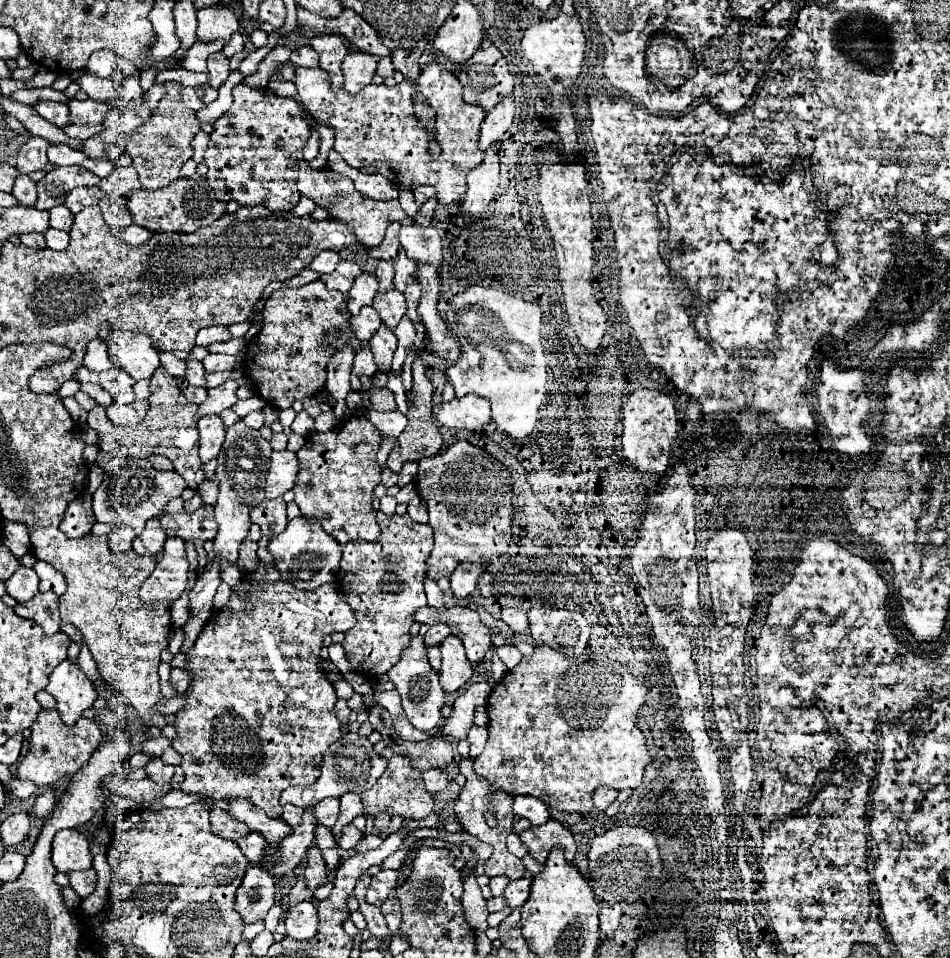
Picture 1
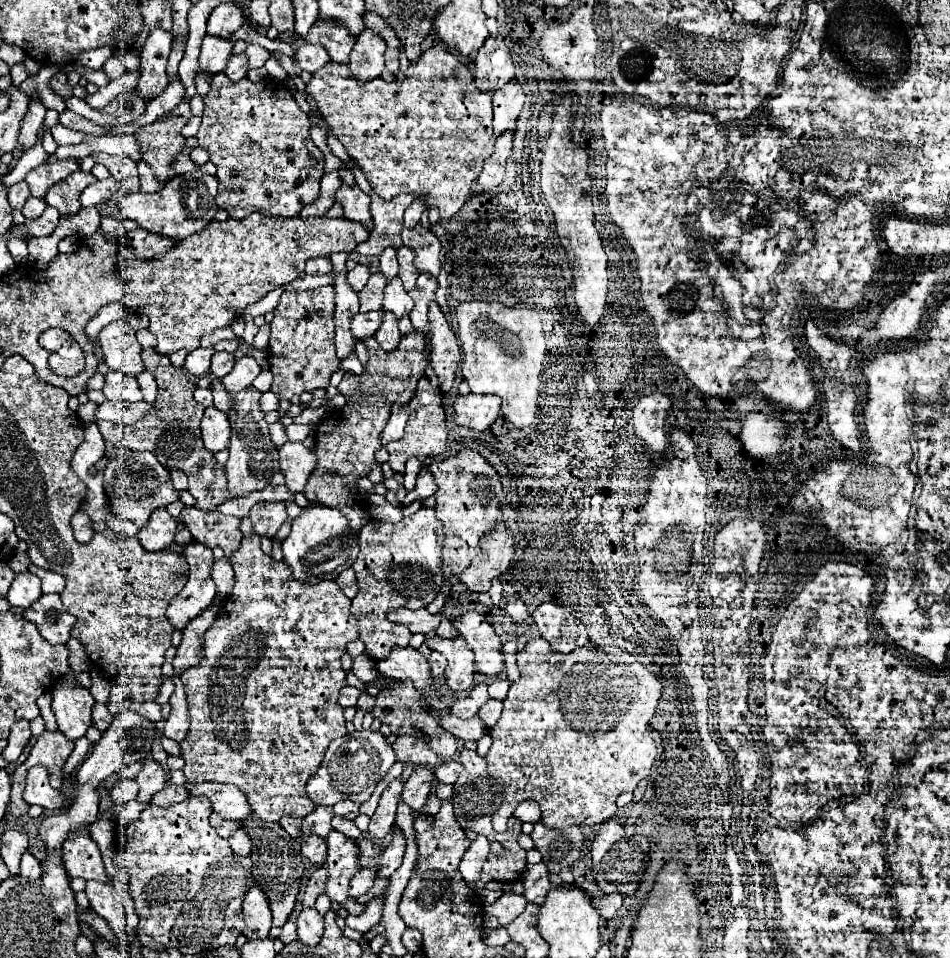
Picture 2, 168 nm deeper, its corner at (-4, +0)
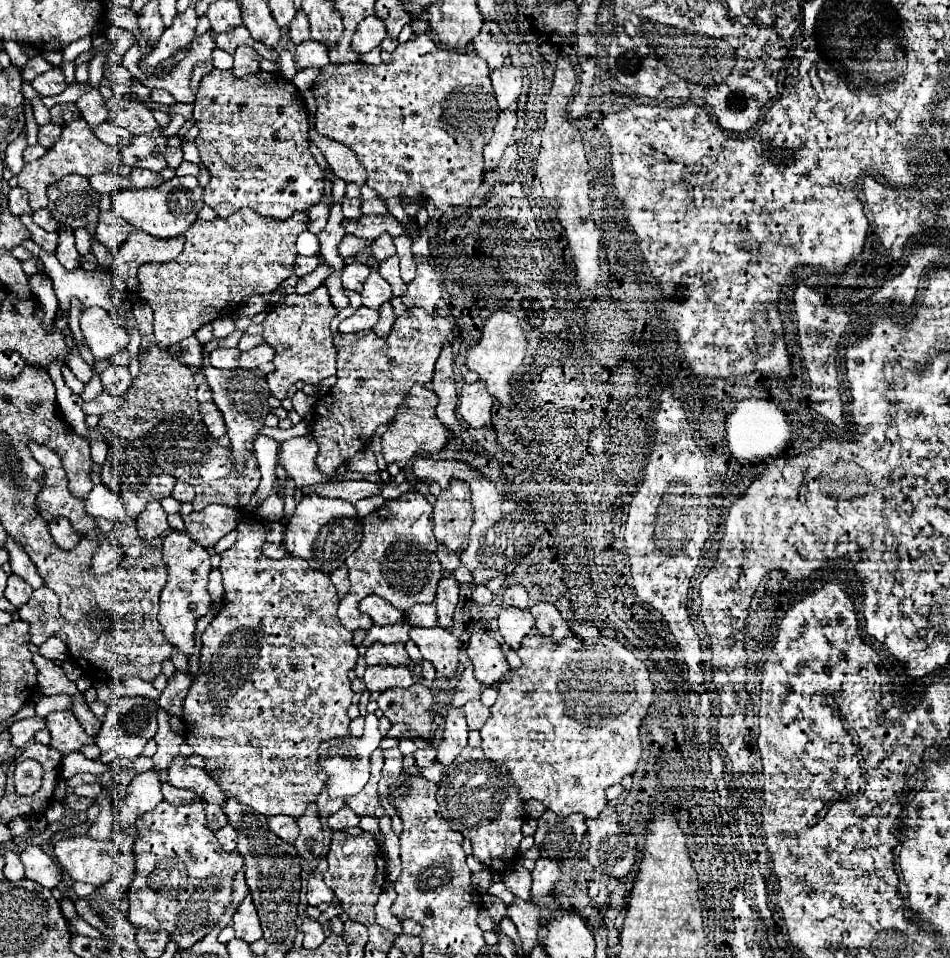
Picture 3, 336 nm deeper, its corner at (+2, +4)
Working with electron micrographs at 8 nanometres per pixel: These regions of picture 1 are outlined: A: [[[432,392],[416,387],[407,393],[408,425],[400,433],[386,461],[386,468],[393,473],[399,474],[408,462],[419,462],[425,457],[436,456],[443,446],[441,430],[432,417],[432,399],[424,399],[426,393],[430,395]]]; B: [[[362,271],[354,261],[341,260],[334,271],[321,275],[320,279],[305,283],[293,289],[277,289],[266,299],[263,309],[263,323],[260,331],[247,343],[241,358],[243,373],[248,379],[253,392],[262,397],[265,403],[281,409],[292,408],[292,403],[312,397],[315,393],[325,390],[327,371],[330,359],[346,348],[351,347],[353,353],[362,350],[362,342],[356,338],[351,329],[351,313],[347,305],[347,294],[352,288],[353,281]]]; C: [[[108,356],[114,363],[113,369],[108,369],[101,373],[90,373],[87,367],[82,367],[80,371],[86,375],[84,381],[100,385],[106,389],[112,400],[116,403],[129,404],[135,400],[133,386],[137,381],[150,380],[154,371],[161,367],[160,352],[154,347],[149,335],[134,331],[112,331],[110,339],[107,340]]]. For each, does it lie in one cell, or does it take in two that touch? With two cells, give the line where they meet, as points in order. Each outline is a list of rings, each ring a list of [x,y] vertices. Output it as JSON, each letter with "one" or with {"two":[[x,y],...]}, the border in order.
{"A":"one","B":{"two":[[319,279],[328,289],[340,290],[345,295]]},"C":{"two":[[114,366],[123,369],[135,381]]}}

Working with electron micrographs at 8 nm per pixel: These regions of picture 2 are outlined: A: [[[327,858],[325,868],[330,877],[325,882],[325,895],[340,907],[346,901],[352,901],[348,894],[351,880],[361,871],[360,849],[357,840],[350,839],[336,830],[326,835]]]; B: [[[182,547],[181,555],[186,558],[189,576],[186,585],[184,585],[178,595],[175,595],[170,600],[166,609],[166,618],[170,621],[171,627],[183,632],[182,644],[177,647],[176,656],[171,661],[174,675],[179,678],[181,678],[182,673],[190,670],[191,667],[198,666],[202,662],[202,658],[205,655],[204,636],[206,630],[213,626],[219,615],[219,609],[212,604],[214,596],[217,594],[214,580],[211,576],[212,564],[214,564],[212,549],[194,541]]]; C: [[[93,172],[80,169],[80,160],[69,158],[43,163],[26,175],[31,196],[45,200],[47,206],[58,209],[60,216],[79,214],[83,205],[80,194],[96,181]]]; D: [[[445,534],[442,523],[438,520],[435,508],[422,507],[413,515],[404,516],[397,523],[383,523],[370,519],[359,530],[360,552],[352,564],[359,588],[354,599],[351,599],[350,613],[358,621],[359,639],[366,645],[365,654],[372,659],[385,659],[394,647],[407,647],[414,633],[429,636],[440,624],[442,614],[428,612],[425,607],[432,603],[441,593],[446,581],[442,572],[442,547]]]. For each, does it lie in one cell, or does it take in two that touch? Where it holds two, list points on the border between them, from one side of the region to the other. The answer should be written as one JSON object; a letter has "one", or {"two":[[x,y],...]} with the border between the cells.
{"A":"one","B":{"two":[[212,605],[199,614],[183,632]]},"C":{"two":[[80,171],[70,172],[62,180],[56,182],[45,193],[45,199]]},"D":{"two":[[424,608],[399,607],[385,614],[388,621],[404,625],[412,634]]}}

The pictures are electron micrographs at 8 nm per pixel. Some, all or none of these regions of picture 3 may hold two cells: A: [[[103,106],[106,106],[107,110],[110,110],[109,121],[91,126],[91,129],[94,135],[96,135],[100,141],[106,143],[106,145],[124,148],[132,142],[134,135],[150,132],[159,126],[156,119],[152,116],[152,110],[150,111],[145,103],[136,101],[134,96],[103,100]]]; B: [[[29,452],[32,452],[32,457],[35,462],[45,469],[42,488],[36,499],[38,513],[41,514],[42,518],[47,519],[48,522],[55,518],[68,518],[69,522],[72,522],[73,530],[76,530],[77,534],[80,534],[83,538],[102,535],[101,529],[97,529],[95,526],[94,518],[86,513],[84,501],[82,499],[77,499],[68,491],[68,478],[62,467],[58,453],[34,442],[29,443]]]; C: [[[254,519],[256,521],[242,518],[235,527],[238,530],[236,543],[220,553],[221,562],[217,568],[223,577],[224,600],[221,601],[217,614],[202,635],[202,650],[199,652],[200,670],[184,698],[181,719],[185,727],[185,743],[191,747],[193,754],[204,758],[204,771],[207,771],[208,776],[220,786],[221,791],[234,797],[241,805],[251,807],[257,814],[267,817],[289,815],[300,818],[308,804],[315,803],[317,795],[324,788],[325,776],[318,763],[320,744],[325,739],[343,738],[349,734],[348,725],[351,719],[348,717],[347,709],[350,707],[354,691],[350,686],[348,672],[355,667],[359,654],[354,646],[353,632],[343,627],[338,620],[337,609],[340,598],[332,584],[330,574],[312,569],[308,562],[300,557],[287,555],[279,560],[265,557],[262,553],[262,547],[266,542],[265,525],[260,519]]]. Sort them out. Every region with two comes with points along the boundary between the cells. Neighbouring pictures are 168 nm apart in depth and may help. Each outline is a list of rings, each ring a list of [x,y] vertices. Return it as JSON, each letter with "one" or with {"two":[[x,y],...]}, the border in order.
{"A":{"two":[[108,121],[123,126],[133,135]]},"B":"one","C":"one"}

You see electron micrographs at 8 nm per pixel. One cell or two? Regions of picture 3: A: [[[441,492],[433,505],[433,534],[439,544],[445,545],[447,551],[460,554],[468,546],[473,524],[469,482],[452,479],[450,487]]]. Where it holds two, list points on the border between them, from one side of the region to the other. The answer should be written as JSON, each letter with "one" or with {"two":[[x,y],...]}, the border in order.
{"A":"one"}

